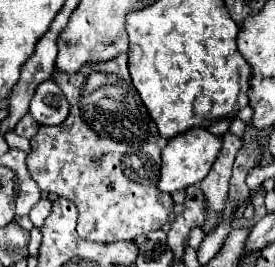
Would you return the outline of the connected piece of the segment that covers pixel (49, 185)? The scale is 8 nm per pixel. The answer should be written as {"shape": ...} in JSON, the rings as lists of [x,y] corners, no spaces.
{"shape":[[[127,54],[117,56],[117,60],[107,60],[105,64],[85,64],[85,68],[73,76],[65,76],[65,72],[55,70],[53,80],[67,96],[71,116],[59,126],[41,126],[31,142],[33,150],[27,156],[27,170],[39,190],[53,192],[77,206],[77,232],[89,242],[135,240],[139,236],[147,236],[151,230],[161,230],[173,212],[171,194],[157,188],[161,150],[169,140],[157,136],[157,126],[131,82]]]}

